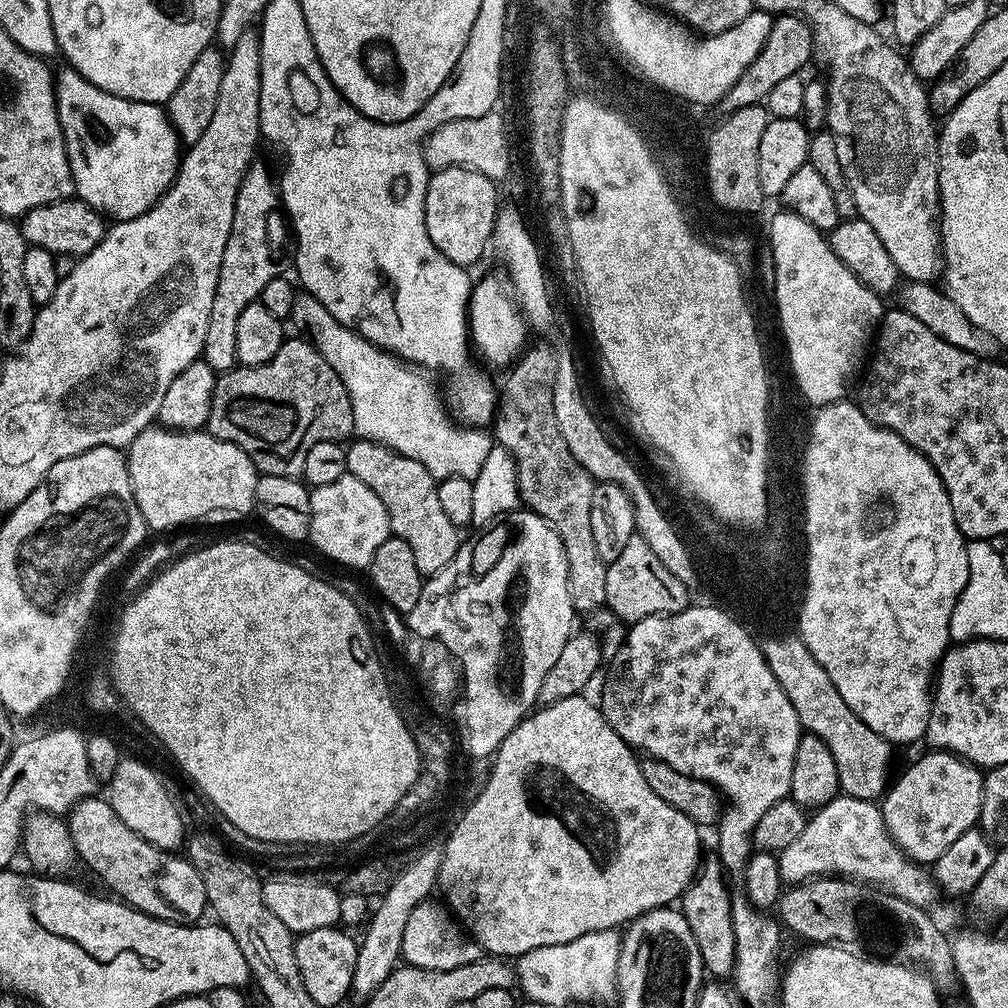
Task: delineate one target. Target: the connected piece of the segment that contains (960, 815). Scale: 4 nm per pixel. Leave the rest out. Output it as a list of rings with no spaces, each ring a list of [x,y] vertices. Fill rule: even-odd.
[[[928,750],[925,751],[925,756],[920,756],[900,777],[891,781],[890,787],[885,791],[882,797],[882,803],[880,804],[880,812],[884,816],[886,822],[886,830],[892,836],[892,841],[907,854],[910,859],[916,861],[922,866],[932,866],[938,858],[942,858],[942,854],[946,854],[946,850],[950,850],[950,845],[954,843],[962,834],[966,834],[966,830],[977,827],[980,819],[980,807],[982,806],[982,794],[984,793],[984,777],[985,773],[981,769],[977,768],[975,764],[968,763],[967,760],[960,759],[959,756],[955,756],[952,752],[946,752],[943,750]]]

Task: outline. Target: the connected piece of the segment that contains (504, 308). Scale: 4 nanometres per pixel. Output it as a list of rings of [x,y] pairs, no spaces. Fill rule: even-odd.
[[[488,276],[485,280],[475,281],[472,297],[468,300],[468,334],[475,355],[477,352],[489,364],[489,369],[504,370],[525,351],[524,339],[530,335],[530,329],[509,285],[501,280],[496,276]]]

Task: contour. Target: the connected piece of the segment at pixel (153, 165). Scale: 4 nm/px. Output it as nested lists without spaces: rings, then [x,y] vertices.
[[[67,66],[55,73],[56,109],[64,135],[66,154],[72,171],[75,195],[86,201],[95,212],[119,222],[138,218],[150,210],[164,195],[180,171],[182,141],[168,121],[167,111],[159,104],[127,100],[94,86],[82,74]]]

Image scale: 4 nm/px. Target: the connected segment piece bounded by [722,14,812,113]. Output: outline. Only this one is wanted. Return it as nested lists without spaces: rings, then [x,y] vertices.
[[[780,14],[775,17],[770,26],[770,34],[762,46],[760,53],[748,66],[740,78],[724,95],[722,108],[725,113],[745,108],[751,104],[767,101],[770,90],[782,82],[782,78],[797,75],[812,60],[812,31],[801,16]]]

